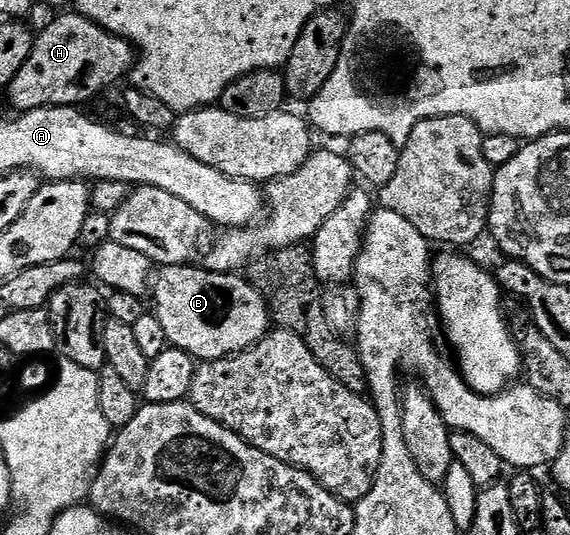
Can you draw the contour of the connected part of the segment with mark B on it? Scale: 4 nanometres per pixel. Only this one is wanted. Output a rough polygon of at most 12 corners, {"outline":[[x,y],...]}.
{"outline":[[160,266],[150,299],[168,344],[227,359],[273,327],[239,273]]}

